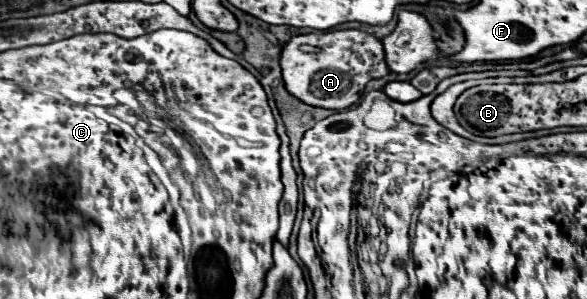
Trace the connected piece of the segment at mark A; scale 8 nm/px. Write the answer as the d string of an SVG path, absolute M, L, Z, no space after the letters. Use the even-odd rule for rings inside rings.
M333 30L295 36L293 40L289 40L289 44L285 44L281 52L281 70L285 88L293 96L297 96L309 106L321 106L331 110L349 108L361 98L369 80L383 78L389 74L383 44L375 36L359 30ZM301 44L311 44L321 50L317 54L305 54L299 50Z

